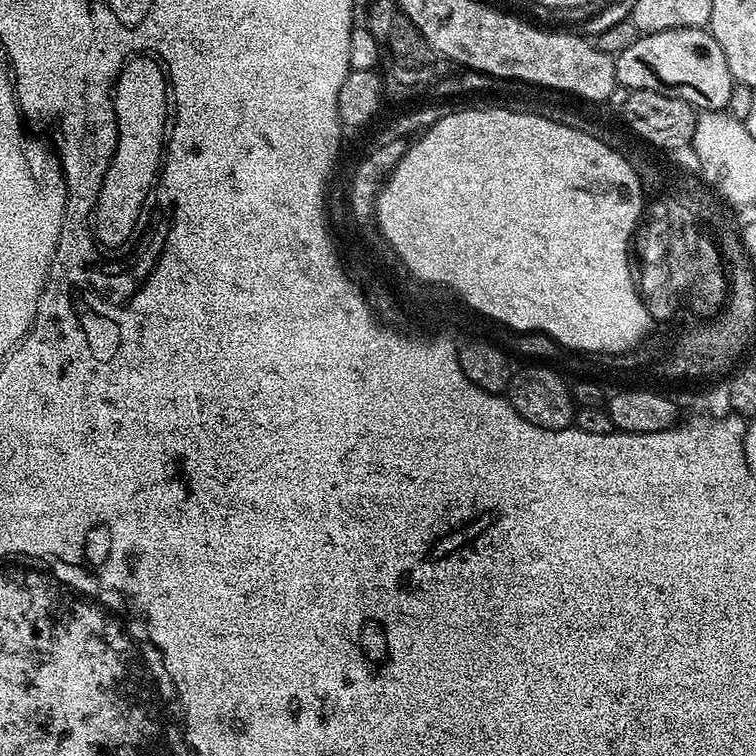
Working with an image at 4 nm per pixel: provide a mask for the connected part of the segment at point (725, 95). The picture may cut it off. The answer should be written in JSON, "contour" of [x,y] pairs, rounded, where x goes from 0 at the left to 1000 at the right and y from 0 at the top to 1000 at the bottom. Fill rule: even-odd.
{"contour":[[[893,37],[847,45],[839,61],[829,62],[813,75],[815,108],[819,115],[835,120],[860,119],[876,126],[899,127],[922,146],[950,148],[962,144],[966,135],[966,119],[970,114],[966,87],[960,87],[960,71],[955,71],[955,61],[944,56],[940,41],[931,37]]]}

